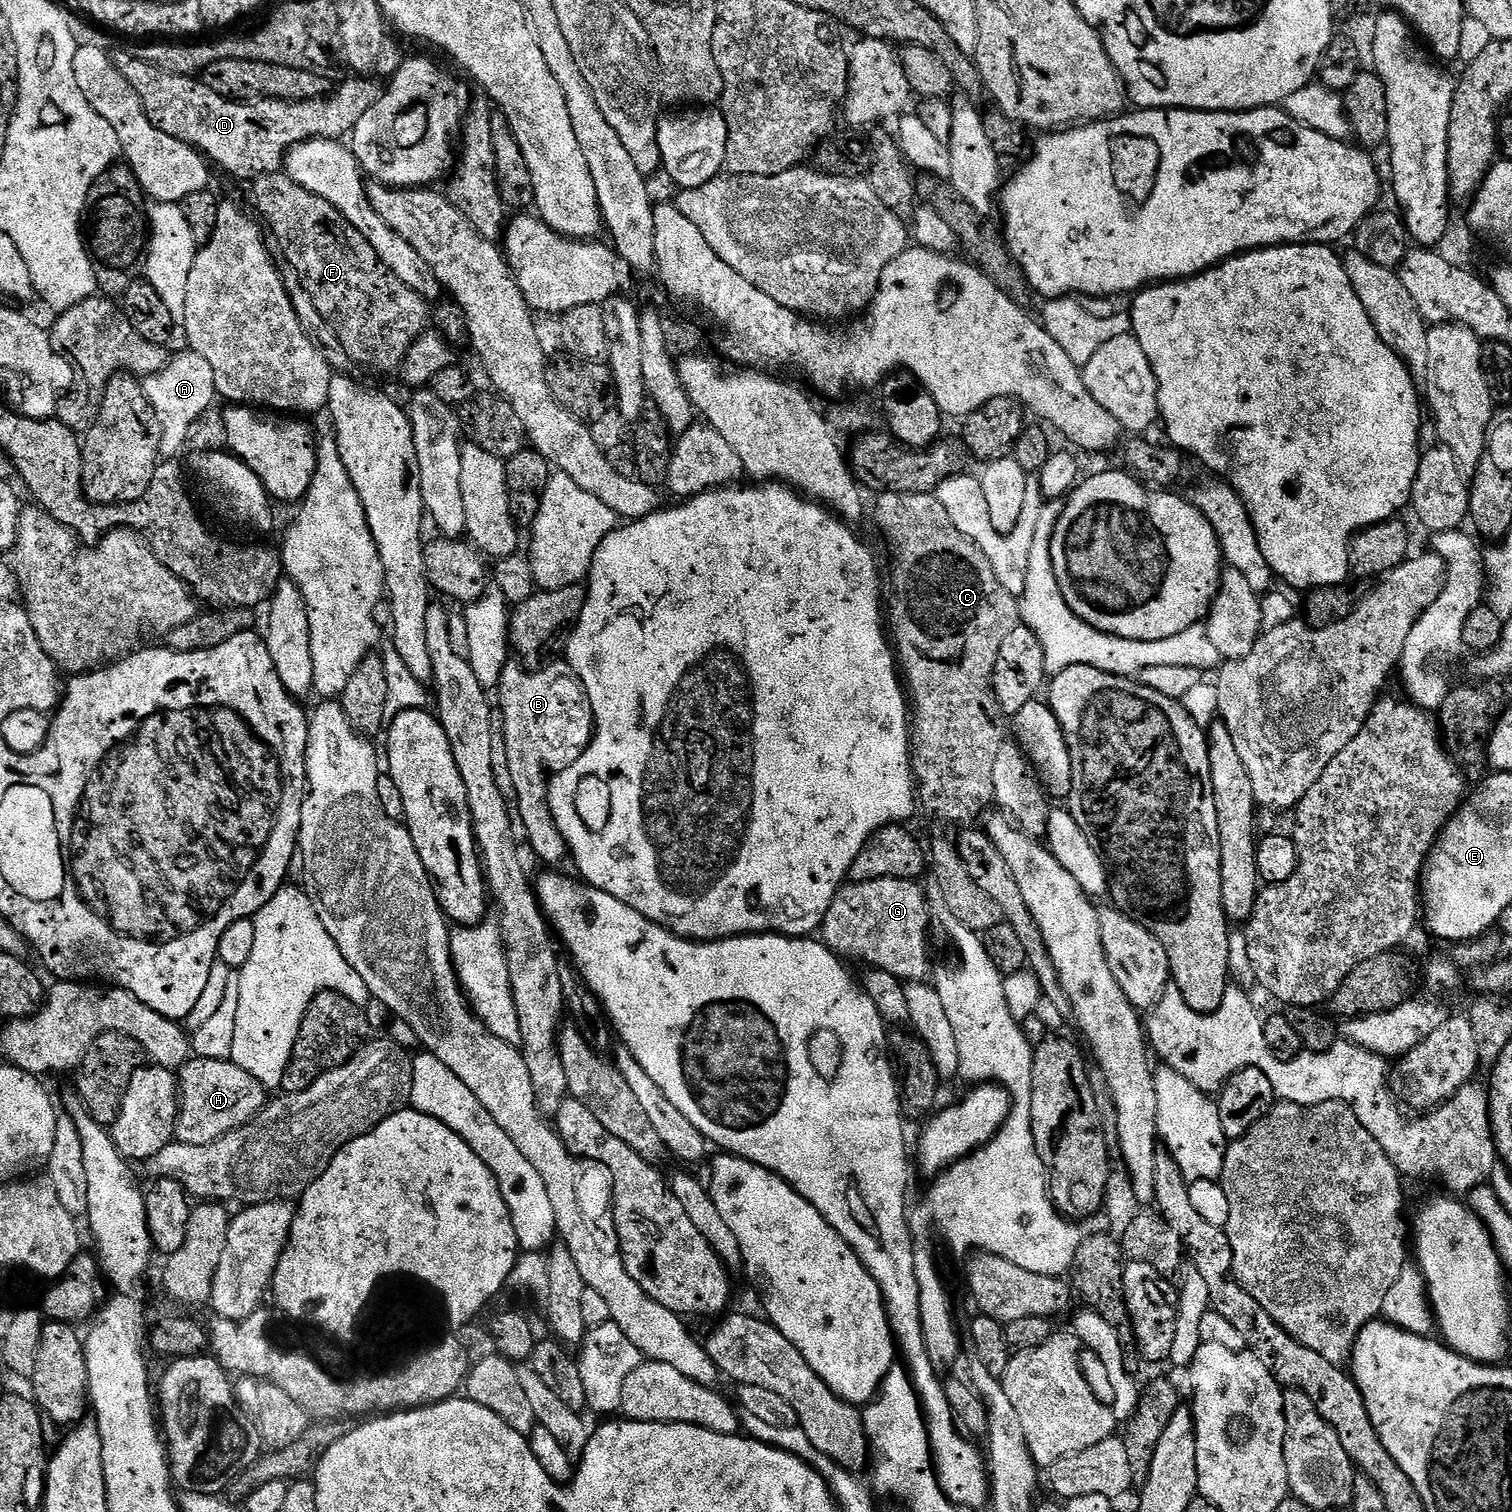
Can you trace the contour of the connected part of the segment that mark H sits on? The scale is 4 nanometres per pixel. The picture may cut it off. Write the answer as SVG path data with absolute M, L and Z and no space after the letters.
M189 1059L183 1068L179 1069L180 1076L180 1113L174 1116L174 1136L181 1144L190 1146L206 1146L218 1138L222 1138L230 1130L248 1124L252 1118L264 1109L266 1090L246 1070L242 1070L231 1060L202 1060Z

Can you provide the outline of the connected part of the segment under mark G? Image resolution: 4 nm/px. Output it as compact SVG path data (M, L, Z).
M878 878L861 884L848 882L840 887L818 932L824 947L845 961L868 964L864 966L892 974L901 982L924 982L930 976L928 924L930 913L925 889L917 881Z

